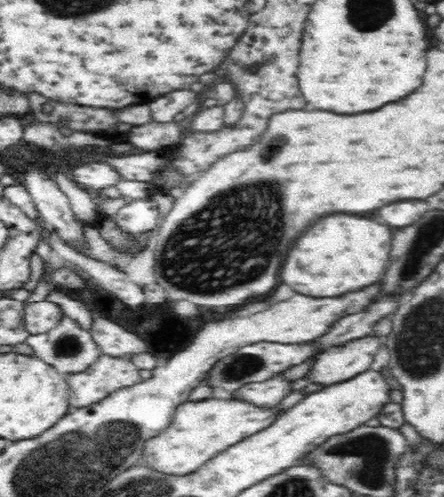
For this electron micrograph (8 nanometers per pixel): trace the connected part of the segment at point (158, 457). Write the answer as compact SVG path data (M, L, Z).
M210 398L182 403L176 407L170 424L144 443L142 464L164 476L190 477L231 446L268 428L275 419L274 410L257 409L234 399Z

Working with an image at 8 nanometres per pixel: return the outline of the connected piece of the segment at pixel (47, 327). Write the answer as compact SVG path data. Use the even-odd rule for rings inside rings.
M48 298L39 302L25 302L26 330L31 335L56 330L64 317L66 316L62 307Z

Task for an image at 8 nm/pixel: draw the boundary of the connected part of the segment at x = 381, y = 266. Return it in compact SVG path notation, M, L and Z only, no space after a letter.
M334 214L312 224L304 236L296 240L280 276L300 294L312 298L338 298L380 282L390 262L390 250L392 230L388 226L370 218Z

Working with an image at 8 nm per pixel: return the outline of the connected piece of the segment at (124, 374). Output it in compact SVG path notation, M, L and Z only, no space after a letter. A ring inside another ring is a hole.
M102 355L87 371L68 376L67 382L72 392L70 405L77 409L92 406L106 400L111 394L140 384L142 381L140 369L130 358Z

